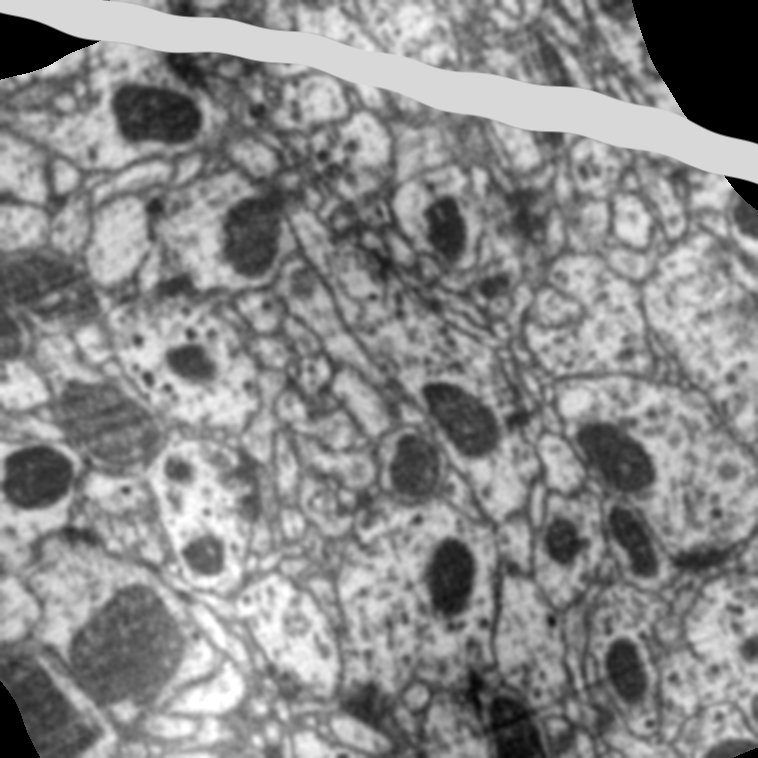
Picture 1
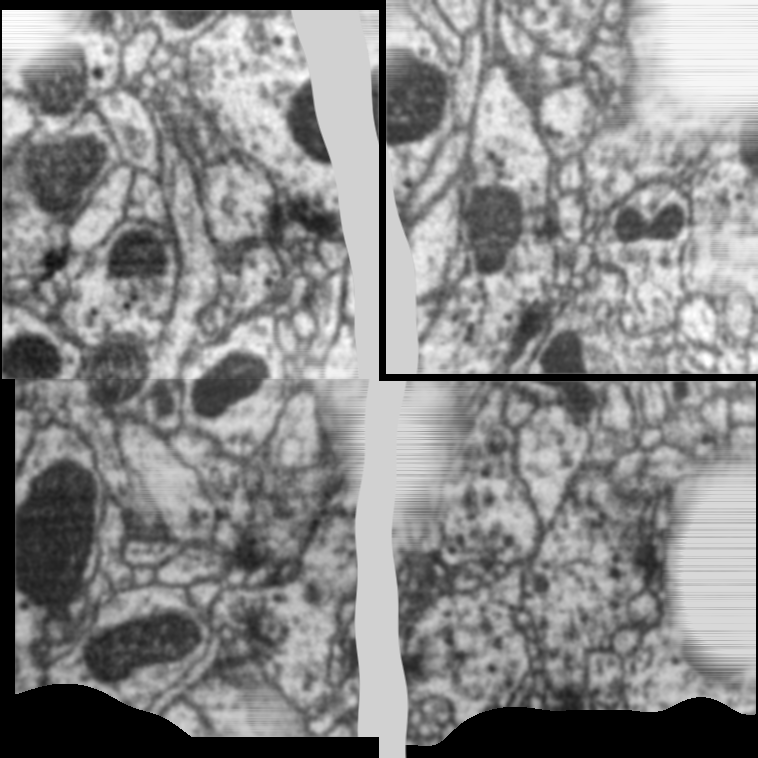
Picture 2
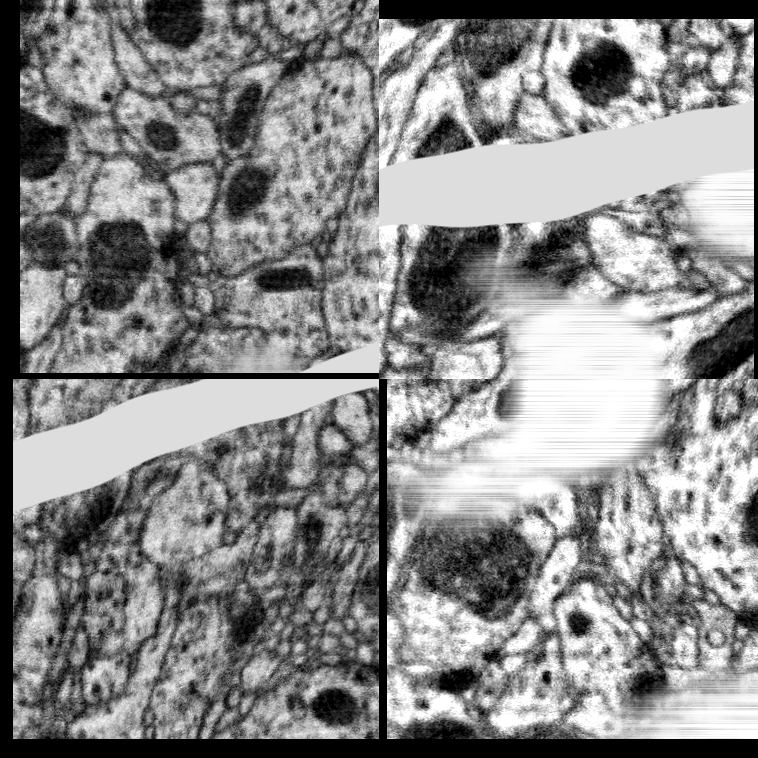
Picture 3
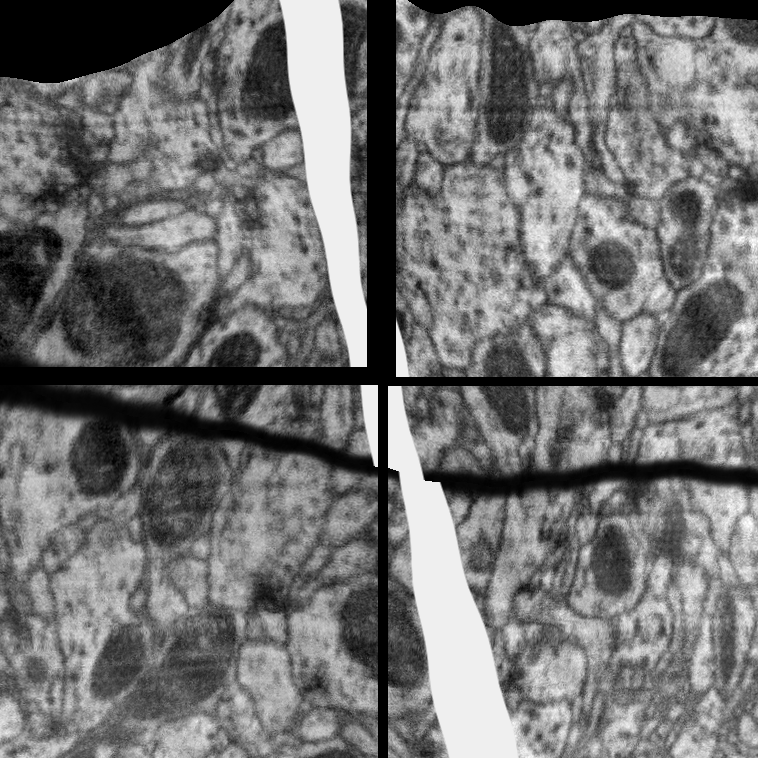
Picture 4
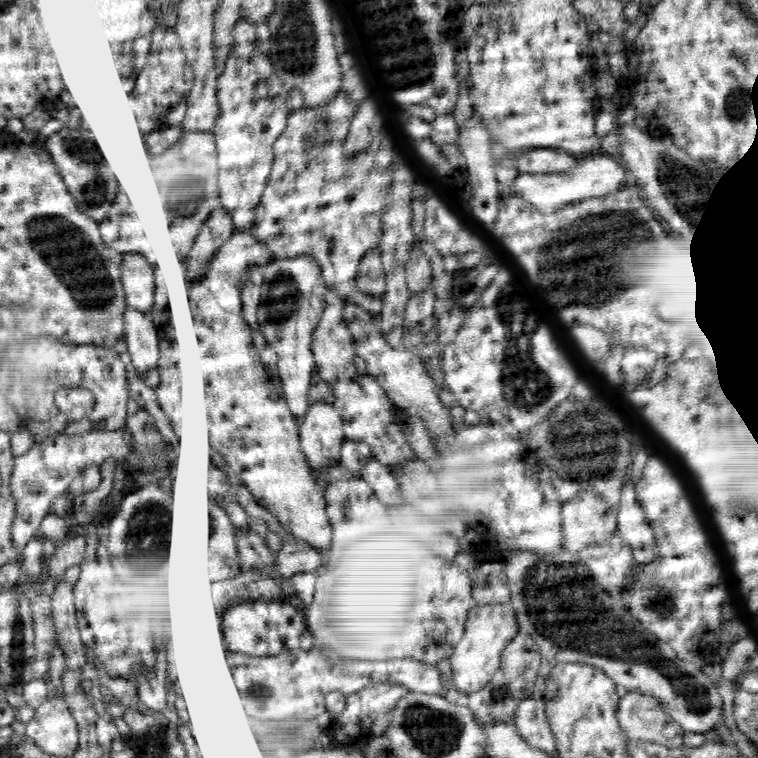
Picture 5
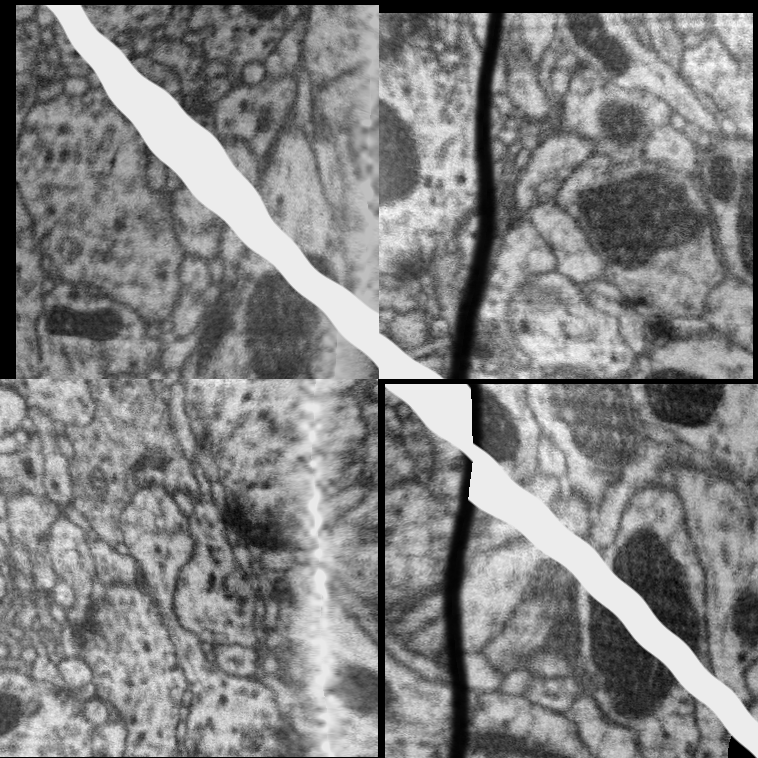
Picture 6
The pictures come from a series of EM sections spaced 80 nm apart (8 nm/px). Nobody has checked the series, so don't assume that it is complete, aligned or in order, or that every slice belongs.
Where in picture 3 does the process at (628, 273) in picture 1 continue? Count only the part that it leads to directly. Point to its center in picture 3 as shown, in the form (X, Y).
(302, 473)

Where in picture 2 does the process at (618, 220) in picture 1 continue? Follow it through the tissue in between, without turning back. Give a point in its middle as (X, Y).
(697, 320)

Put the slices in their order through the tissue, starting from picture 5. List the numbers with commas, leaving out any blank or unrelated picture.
5, 4, 1, 3, 6, 2

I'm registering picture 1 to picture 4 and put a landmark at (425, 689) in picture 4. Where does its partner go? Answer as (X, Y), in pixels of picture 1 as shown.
(279, 172)

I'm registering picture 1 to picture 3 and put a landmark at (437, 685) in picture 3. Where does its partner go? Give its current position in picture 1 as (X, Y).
(57, 537)

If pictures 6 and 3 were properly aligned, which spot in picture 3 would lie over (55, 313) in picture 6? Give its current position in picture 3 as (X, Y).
(313, 274)

